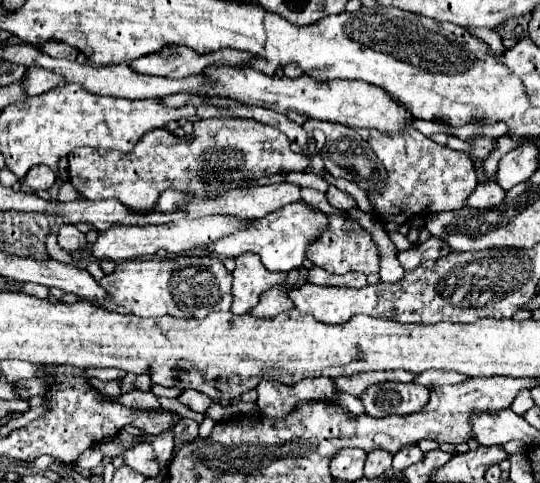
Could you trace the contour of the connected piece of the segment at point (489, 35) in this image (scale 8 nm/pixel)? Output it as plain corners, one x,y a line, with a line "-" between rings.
470,28
470,32
472,32
474,36
478,36
478,38
482,38
482,40
490,46
490,50
492,50
494,54
502,54
502,50
504,50
502,38
500,38
494,30
488,30
488,28

